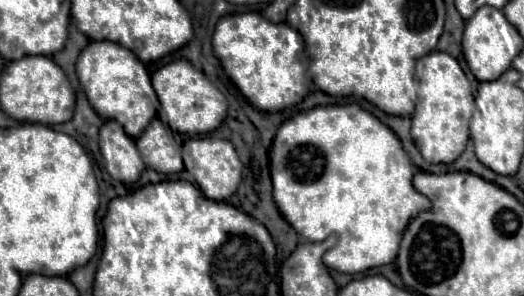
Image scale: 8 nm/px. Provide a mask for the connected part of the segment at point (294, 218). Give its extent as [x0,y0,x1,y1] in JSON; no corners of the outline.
[271,102,431,274]

